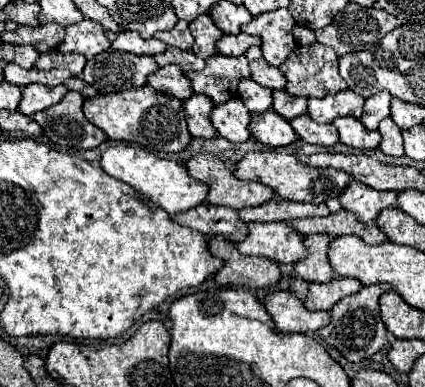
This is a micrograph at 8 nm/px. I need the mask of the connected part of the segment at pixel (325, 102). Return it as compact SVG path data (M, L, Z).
M347 88L337 94L329 94L325 98L309 98L309 116L319 124L333 122L339 116L359 118L363 112L363 102L365 102L363 96Z

